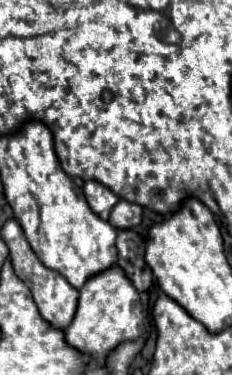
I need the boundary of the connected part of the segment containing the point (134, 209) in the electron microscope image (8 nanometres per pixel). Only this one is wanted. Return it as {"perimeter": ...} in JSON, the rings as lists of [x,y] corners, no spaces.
{"perimeter":[[[119,200],[115,204],[115,208],[111,210],[109,222],[115,228],[125,230],[125,228],[139,226],[141,224],[141,218],[143,218],[143,208],[139,204],[133,204],[133,202],[127,202],[127,200]]]}

